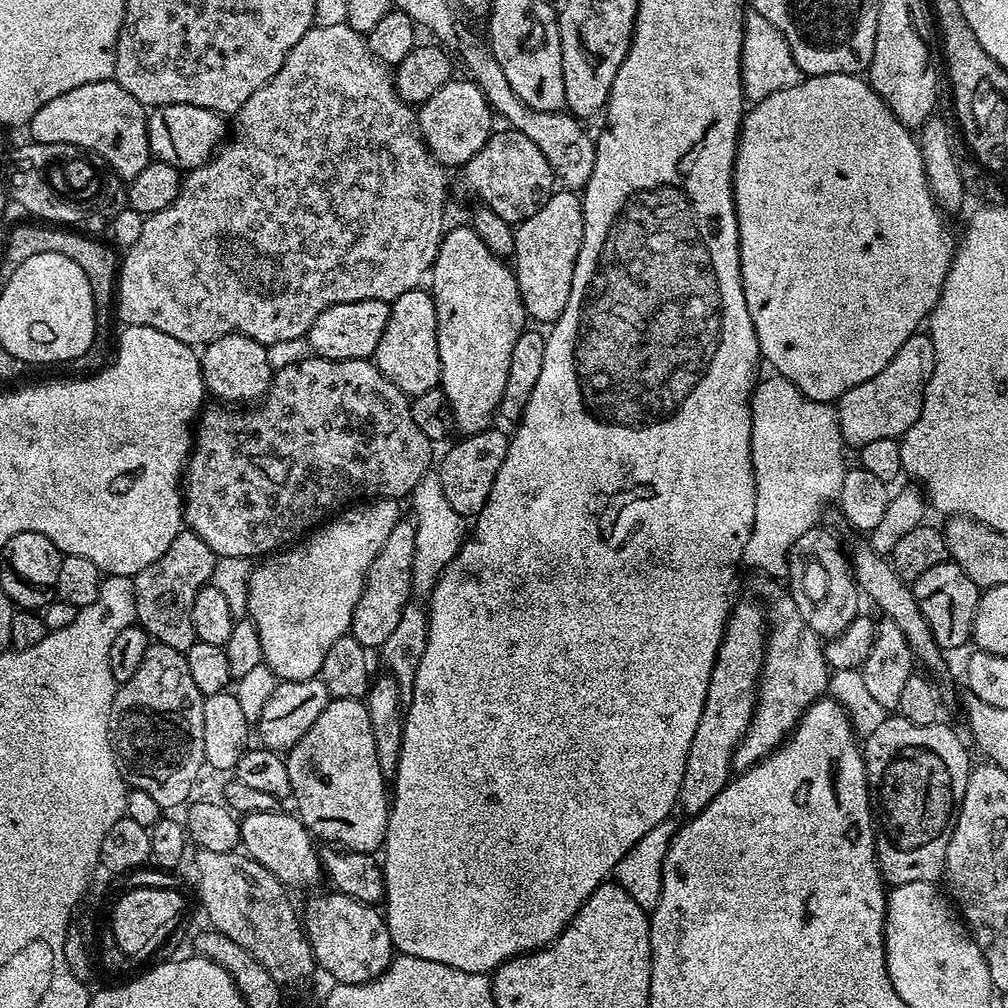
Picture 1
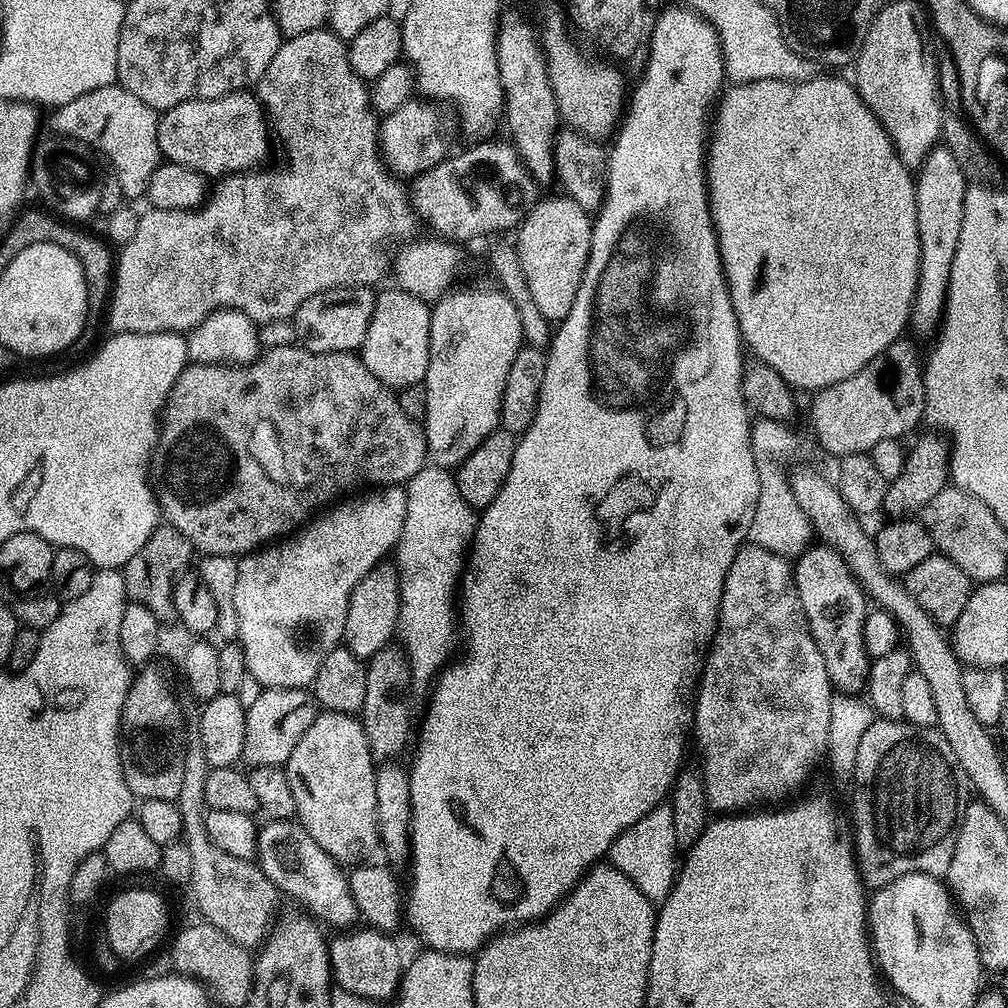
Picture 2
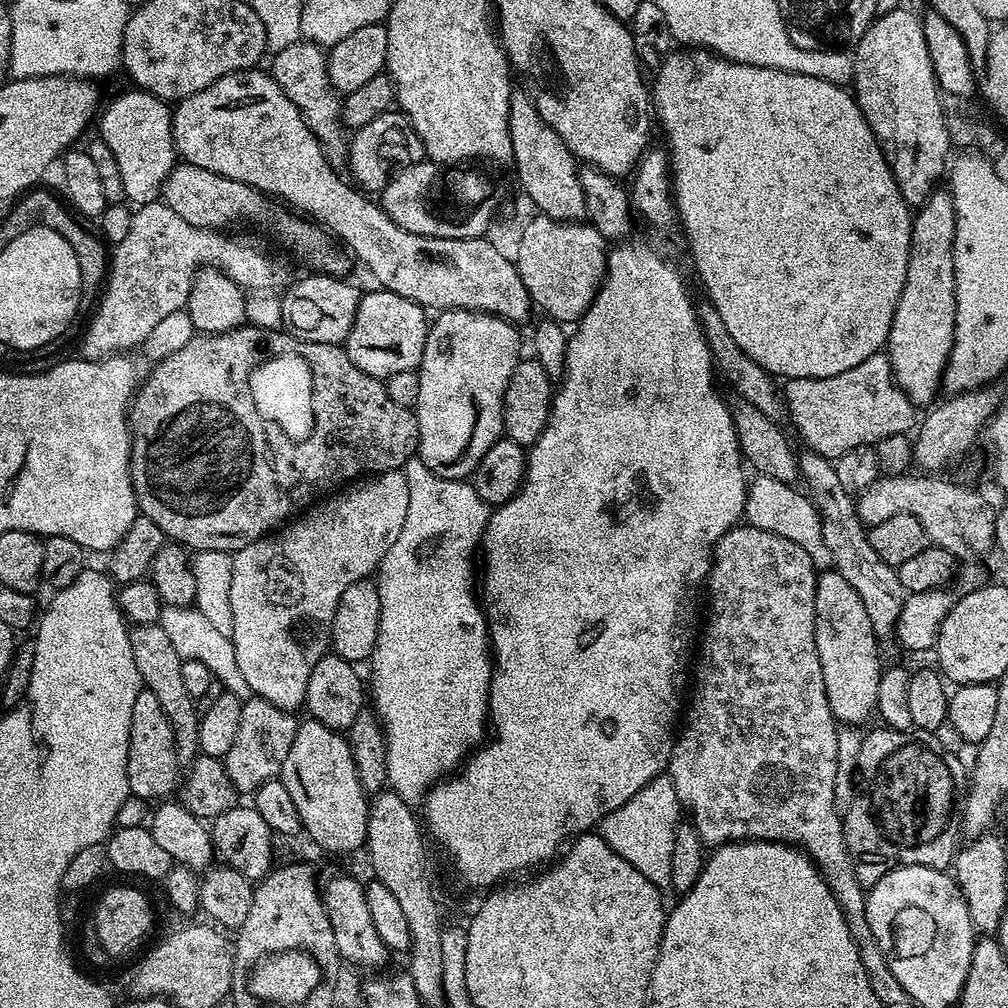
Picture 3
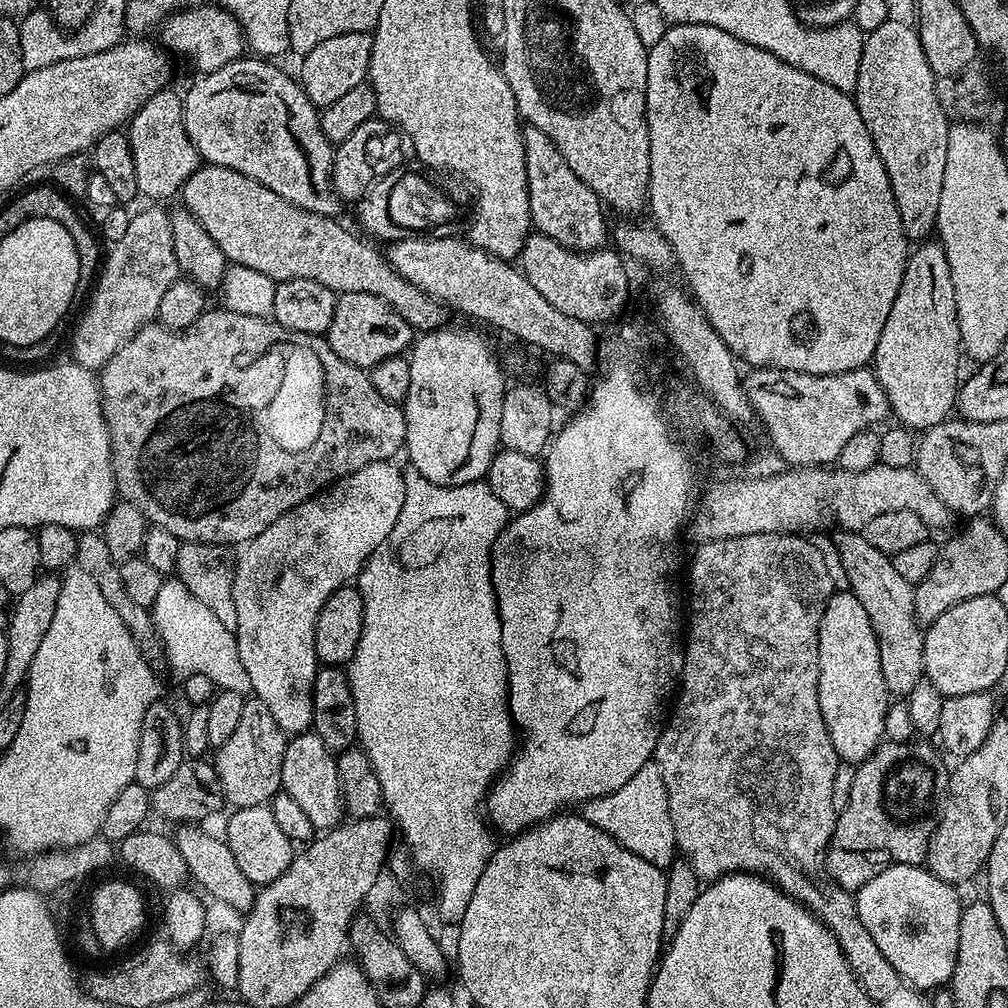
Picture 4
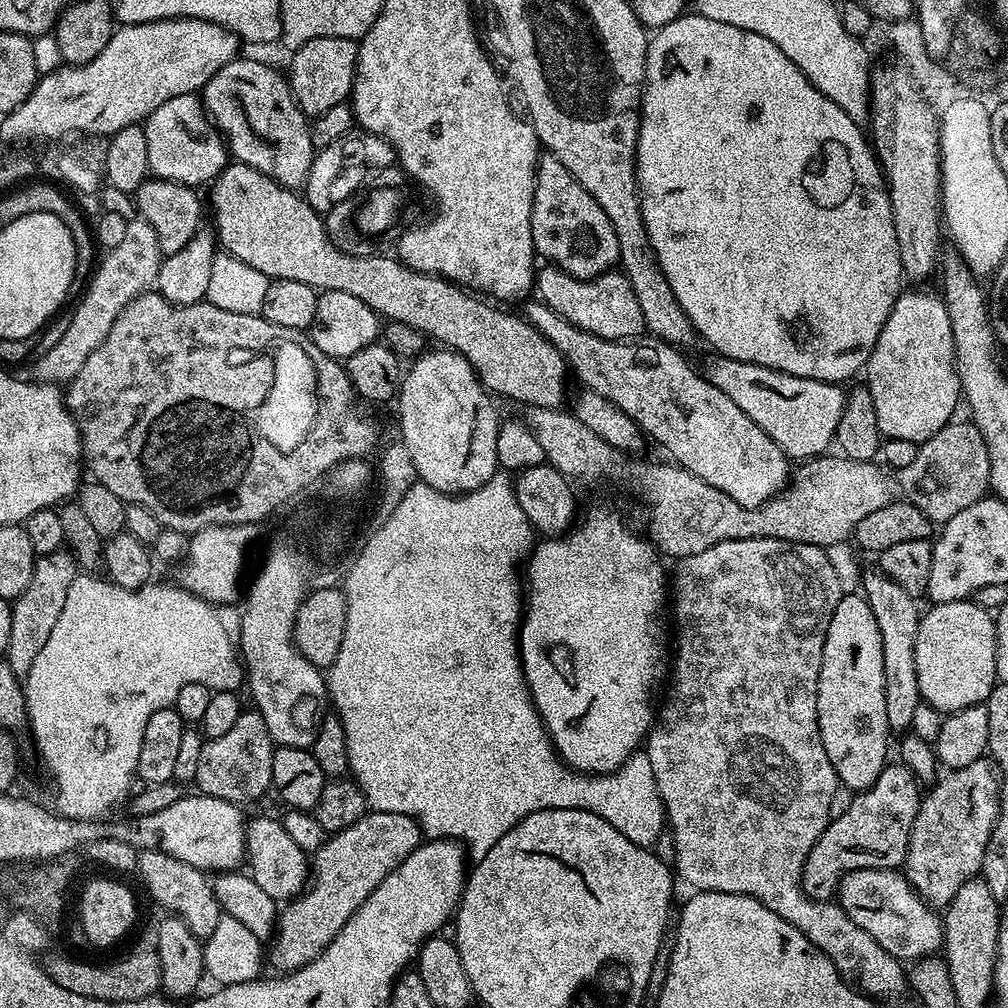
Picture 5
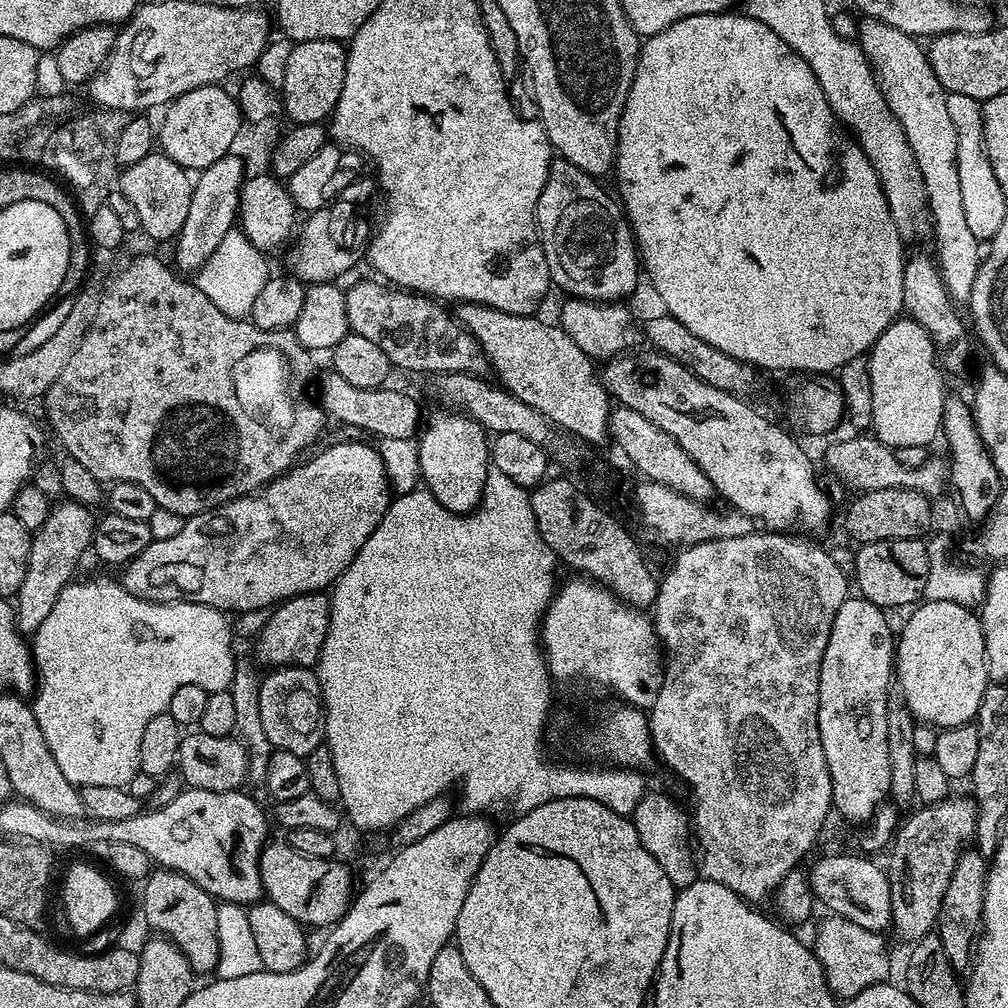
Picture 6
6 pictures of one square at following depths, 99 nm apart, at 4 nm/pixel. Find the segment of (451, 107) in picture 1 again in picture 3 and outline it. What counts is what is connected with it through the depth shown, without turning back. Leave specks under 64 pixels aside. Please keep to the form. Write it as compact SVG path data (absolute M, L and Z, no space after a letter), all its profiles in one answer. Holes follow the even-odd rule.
M390 110L386 114L378 114L374 122L366 122L366 126L351 133L346 168L352 171L351 179L365 193L379 194L397 172L422 159L425 159L424 147L416 131L412 129L412 123L403 112Z

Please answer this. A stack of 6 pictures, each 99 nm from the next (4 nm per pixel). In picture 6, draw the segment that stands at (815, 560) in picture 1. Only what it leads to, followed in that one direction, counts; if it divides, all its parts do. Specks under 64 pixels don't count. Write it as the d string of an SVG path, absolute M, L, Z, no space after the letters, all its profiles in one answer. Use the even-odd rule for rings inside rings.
M856 594L844 600L842 606L838 606L838 614L834 614L834 626L830 630L830 642L826 642L826 650L822 658L822 670L820 671L820 697L818 698L818 730L822 738L822 750L826 754L826 766L830 770L830 782L832 783L832 806L844 816L849 825L871 821L876 815L877 808L885 803L890 790L890 749L886 747L886 714L888 713L888 697L890 687L894 684L894 628L888 625L885 609L879 608L874 602L864 599Z

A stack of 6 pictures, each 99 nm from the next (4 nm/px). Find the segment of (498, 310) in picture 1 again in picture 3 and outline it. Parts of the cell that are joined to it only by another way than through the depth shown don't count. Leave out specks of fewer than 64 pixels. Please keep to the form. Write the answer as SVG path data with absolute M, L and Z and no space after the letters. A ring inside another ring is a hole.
M453 308L441 311L437 316L440 317L437 320L435 317L428 329L426 350L422 354L418 369L420 374L418 378L418 402L414 409L418 422L418 434L420 435L418 456L427 468L434 470L434 474L451 480L462 480L471 477L472 473L476 471L478 462L482 462L482 454L486 454L486 450L490 450L490 446L494 446L494 442L498 442L504 436L504 391L510 382L510 374L514 374L514 366L519 364L522 359L520 336L516 333L517 325L515 323L504 320L500 316L494 316L490 312L467 312L465 308Z

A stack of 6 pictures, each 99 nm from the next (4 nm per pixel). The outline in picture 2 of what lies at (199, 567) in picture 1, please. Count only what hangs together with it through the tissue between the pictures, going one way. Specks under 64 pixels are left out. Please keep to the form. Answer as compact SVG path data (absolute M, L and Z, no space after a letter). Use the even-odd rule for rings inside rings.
M161 523L150 534L142 550L138 550L138 554L134 554L124 564L122 571L127 599L146 606L146 610L150 610L150 614L154 614L154 618L158 618L161 625L168 626L168 623L173 623L176 620L176 611L172 585L175 584L176 577L191 565L188 563L192 556L194 557L192 543L182 534L178 534L178 530L174 530L171 524Z

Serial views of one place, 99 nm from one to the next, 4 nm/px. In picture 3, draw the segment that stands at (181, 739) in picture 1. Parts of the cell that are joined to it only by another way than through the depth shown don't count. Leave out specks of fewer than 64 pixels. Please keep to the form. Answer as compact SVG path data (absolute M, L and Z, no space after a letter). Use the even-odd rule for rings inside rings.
M141 690L134 698L134 714L130 714L130 746L128 747L128 791L140 800L160 802L177 791L176 744L174 730L162 710L158 698L147 690Z

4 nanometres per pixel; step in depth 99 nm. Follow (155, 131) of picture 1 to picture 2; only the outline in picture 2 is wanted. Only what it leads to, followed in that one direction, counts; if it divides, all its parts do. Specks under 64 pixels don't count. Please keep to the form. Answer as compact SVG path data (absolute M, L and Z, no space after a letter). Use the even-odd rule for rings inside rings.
M251 91L191 100L169 108L158 122L158 146L165 161L190 166L205 178L223 178L259 169L268 156L270 125L264 105Z

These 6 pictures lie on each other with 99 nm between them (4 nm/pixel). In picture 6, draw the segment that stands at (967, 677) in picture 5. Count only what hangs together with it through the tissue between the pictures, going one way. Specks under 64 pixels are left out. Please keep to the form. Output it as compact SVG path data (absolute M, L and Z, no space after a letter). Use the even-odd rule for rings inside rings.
M933 600L917 603L908 614L908 621L901 632L899 629L894 644L894 678L902 688L900 692L905 704L919 723L930 724L937 730L973 723L990 683L979 615L973 609L958 606L958 602Z

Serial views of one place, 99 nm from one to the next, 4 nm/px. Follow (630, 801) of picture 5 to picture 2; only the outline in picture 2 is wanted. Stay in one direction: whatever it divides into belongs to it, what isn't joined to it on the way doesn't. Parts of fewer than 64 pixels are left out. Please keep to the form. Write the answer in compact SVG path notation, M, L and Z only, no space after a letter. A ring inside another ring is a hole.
M671 803L659 804L650 814L638 818L634 826L630 826L610 846L606 857L607 863L613 864L646 898L659 906L672 892L678 879L678 849L674 838L674 814Z

